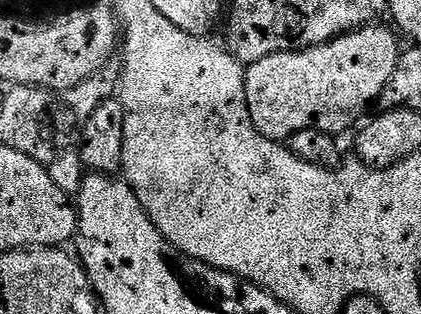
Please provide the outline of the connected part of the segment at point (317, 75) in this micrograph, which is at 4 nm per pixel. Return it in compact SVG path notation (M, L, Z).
M373 22L311 48L273 52L271 56L253 61L246 68L246 97L250 117L259 132L271 138L288 138L296 130L305 128L319 128L331 134L339 134L345 128L352 127L354 119L374 99L377 101L381 97L398 65L399 33L393 27L390 28L385 28L382 22Z

